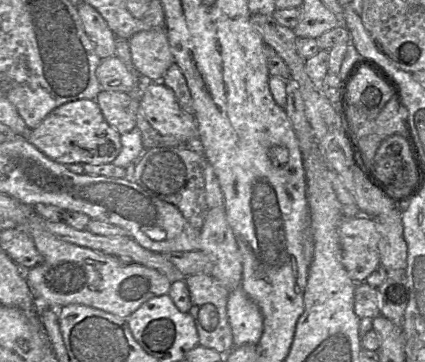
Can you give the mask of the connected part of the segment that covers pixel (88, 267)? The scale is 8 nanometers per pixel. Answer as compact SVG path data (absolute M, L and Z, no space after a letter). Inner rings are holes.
M33 213L27 223L16 226L32 238L43 257L41 264L24 269L25 279L40 306L60 309L69 304L83 304L128 318L147 300L168 294L172 282L163 274L130 260L60 240L46 230L43 219Z

